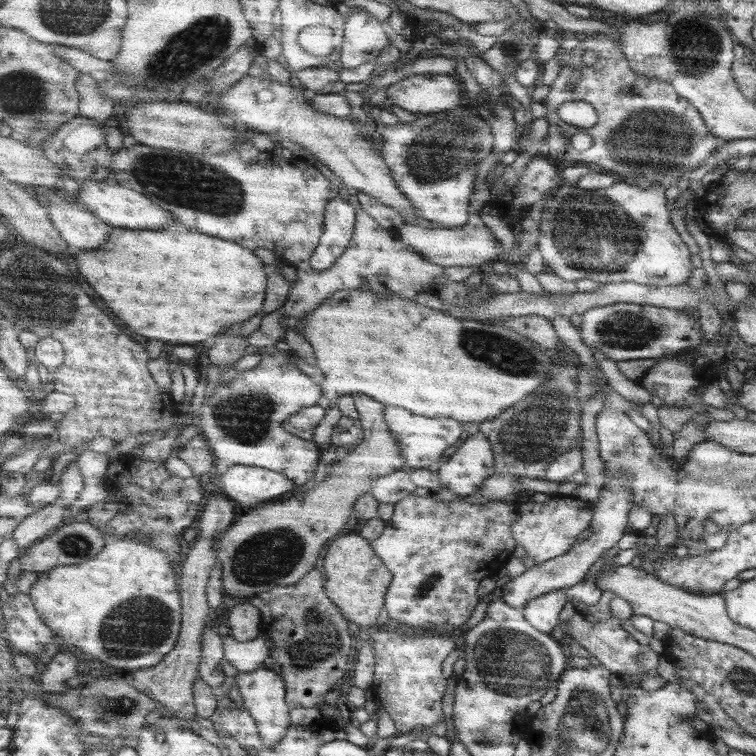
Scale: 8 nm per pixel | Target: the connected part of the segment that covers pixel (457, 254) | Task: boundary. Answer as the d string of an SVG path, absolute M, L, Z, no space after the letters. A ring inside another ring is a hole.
M489 154L477 166L477 180L475 180L475 190L477 192L473 194L473 200L471 200L475 204L475 208L471 208L471 212L469 212L467 226L457 228L457 230L453 230L453 228L439 228L439 226L433 228L433 230L427 230L427 228L421 228L421 226L405 224L403 228L399 228L401 238L409 246L413 246L415 250L419 250L425 258L429 258L431 262L441 264L445 268L449 268L449 266L475 266L475 268L479 268L481 264L491 262L491 260L495 260L495 262L497 260L507 260L507 254L503 250L503 244L499 242L499 238L493 234L493 230L481 218L481 210L489 202L493 202L493 194L491 194L491 190L487 186L483 186L483 178L487 176L489 168L493 168L495 162L497 162L497 158L493 154Z

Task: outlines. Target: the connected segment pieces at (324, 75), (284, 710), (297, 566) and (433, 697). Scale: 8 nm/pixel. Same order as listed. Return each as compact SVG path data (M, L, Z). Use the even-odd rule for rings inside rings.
M307 68L303 72L293 72L295 82L313 94L347 94L341 74L331 68Z
M257 670L251 674L237 674L235 676L239 692L243 694L243 704L245 708L253 714L253 718L259 724L259 734L261 740L265 744L265 748L273 748L279 742L283 742L283 738L289 734L291 730L291 704L287 702L287 684L285 678L279 676L273 670Z
M355 394L357 410L365 430L365 440L357 448L349 450L339 462L331 464L327 478L307 490L297 492L289 500L277 504L263 504L245 516L237 516L237 522L219 536L217 556L223 566L221 578L225 594L233 598L257 598L273 588L299 584L311 570L315 570L327 544L335 542L339 534L349 528L347 522L355 518L355 506L367 494L381 476L391 476L399 470L409 470L399 444L397 432L387 424L387 406L371 396Z
M357 628L359 646L365 640L373 642L377 656L375 682L371 684L373 700L377 706L385 706L391 718L397 722L399 734L419 732L423 726L443 724L443 708L441 700L447 690L447 676L443 674L445 662L449 662L453 650L457 650L457 636L423 636L411 638L411 644L395 644L395 632L387 632L387 640L383 640L383 630Z

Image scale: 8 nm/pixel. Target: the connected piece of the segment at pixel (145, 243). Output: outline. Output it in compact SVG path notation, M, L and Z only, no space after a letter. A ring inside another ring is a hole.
M171 224L161 230L115 228L103 248L79 252L77 264L95 292L127 326L131 326L131 330L171 344L205 342L225 328L259 314L259 310L263 310L269 284L267 264L251 254L251 250L223 238L201 234L197 228L183 224Z

